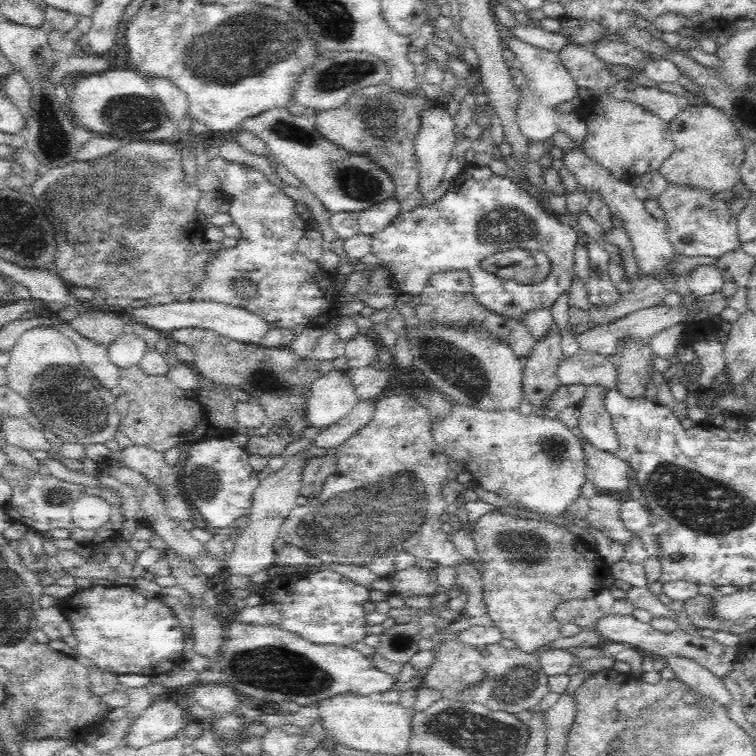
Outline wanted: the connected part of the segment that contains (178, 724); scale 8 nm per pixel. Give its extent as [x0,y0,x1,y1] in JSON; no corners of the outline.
[127,697,195,748]

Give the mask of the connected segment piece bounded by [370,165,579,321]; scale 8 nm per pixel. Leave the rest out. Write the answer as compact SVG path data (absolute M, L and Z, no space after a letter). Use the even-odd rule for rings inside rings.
M469 165L460 174L460 186L456 190L449 190L432 205L419 206L410 213L399 215L384 230L370 235L371 247L390 272L390 284L398 294L418 296L430 276L446 270L465 270L471 280L471 293L476 304L482 305L495 315L524 321L535 310L550 309L554 302L572 288L572 282L577 276L574 272L574 254L578 246L578 234L567 224L554 220L546 208L535 201L524 187L512 182L508 176L495 174L488 165ZM510 249L524 249L530 251L543 250L551 260L550 270L542 282L520 285L508 282L494 276L481 267L481 262L487 256Z

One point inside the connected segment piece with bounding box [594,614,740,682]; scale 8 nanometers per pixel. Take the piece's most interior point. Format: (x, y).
(717, 657)

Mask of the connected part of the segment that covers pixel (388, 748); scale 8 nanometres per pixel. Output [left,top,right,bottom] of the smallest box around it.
[313,691,410,754]

